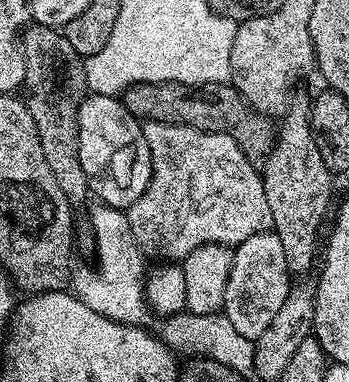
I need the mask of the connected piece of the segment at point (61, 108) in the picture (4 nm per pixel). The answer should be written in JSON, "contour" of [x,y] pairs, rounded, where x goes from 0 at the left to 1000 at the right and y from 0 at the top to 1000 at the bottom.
{"contour":[[[77,65],[57,107],[74,160],[69,264],[92,293],[92,314],[103,314],[103,346],[126,387],[126,419],[138,419],[138,440],[149,440],[149,461],[160,461],[172,503],[183,503],[203,531],[223,534],[252,518],[241,440],[229,440],[223,374],[223,296],[229,272],[252,254],[246,165],[218,126],[195,115],[186,86],[152,68]]]}

